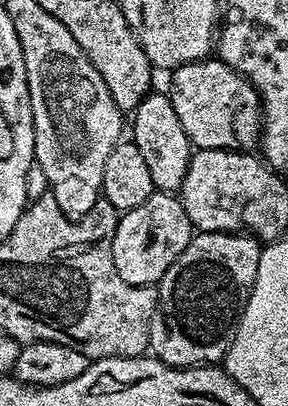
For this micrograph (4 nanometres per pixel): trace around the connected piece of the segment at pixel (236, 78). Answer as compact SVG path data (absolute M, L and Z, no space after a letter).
M220 58L196 60L172 69L173 81L167 87L171 106L175 106L175 115L194 149L227 148L230 150L253 150L261 139L261 97L253 89L251 81L240 76L235 69L227 66Z

